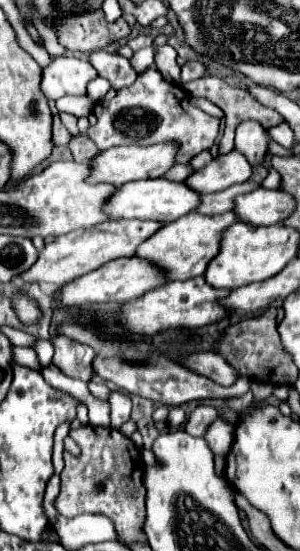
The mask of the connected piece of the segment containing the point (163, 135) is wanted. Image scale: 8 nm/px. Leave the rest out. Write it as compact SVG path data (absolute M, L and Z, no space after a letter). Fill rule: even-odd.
M145 69L135 83L117 91L111 101L99 101L93 107L97 123L87 129L87 137L99 151L115 145L155 145L177 143L175 163L189 163L191 157L209 149L219 135L219 119L203 113L189 103L189 95L175 83L169 83L157 69Z

